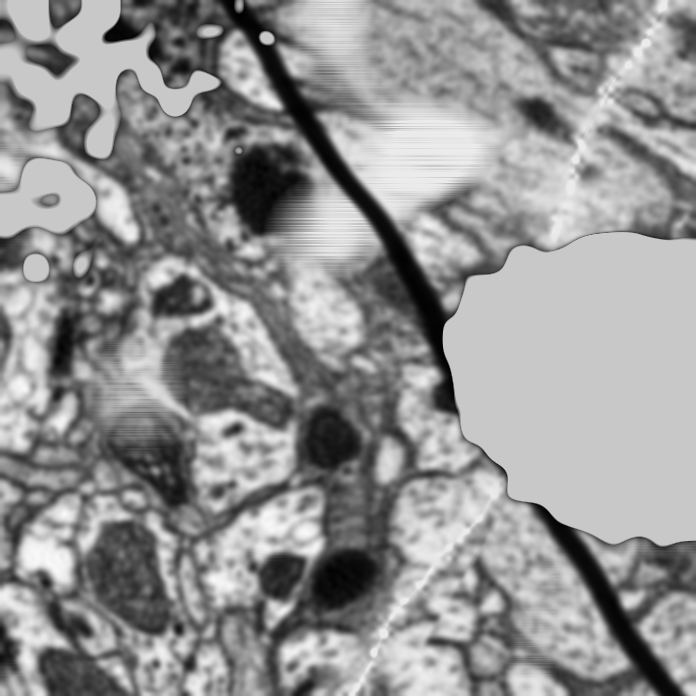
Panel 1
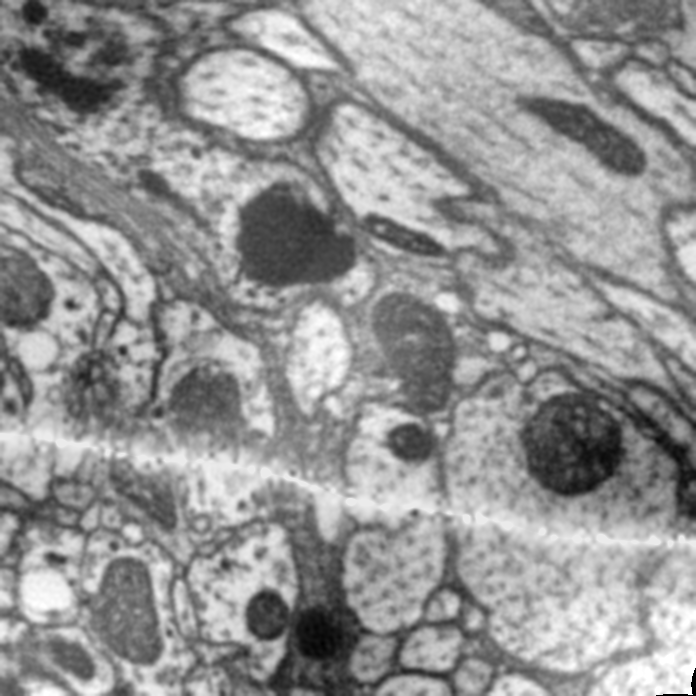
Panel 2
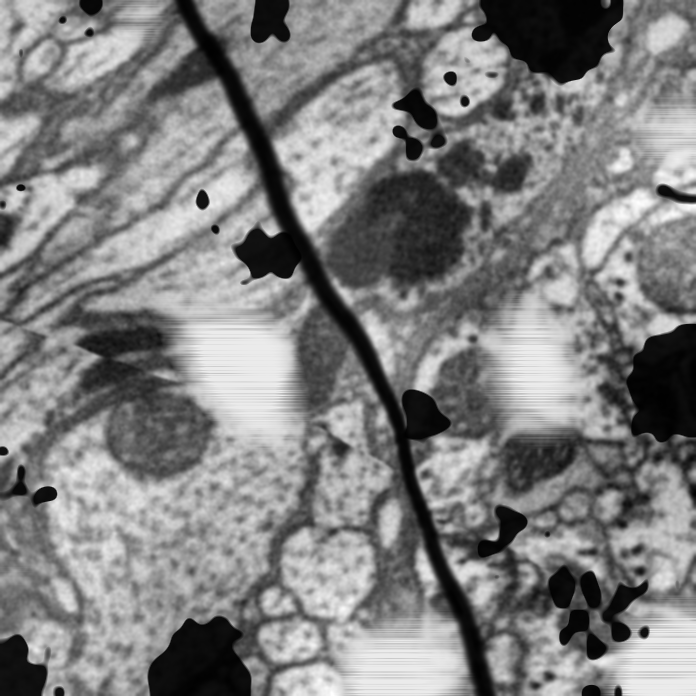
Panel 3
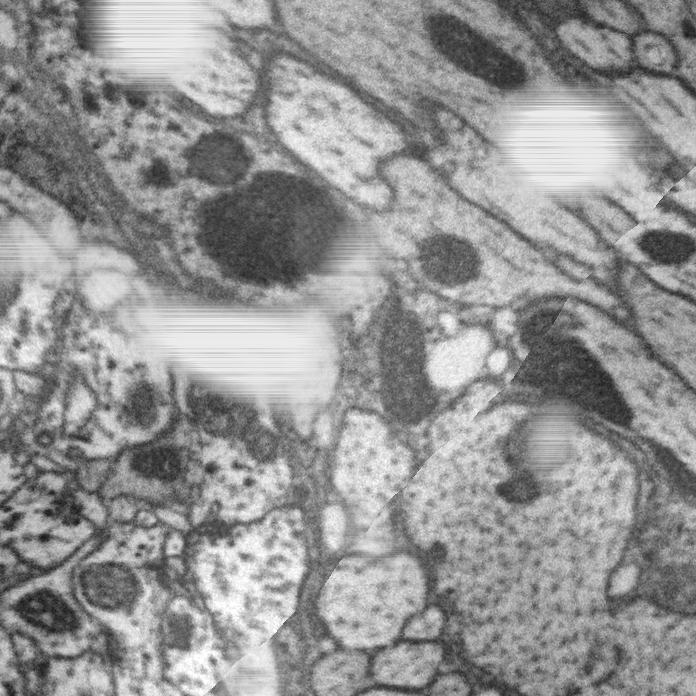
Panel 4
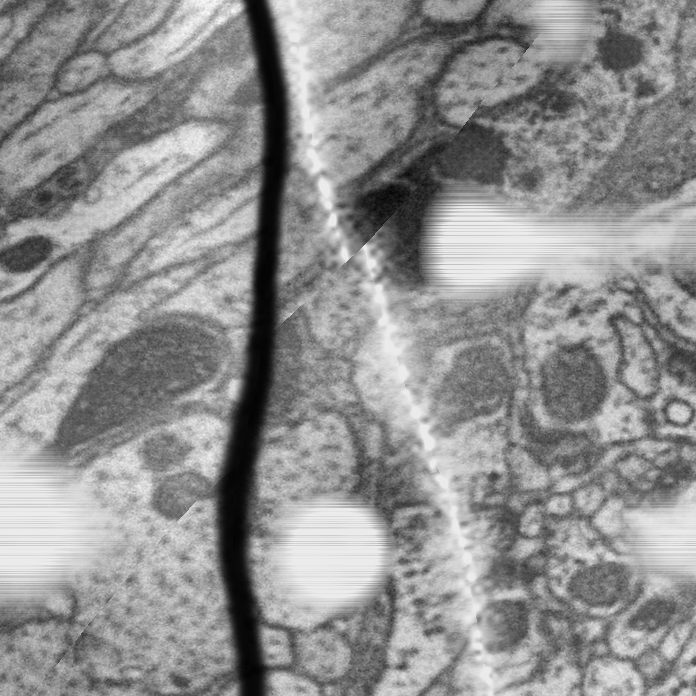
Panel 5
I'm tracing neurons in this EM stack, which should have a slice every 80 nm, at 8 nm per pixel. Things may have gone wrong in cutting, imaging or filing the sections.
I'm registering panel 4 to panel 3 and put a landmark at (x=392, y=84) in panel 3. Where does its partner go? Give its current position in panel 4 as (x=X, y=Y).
(x=295, y=93)

